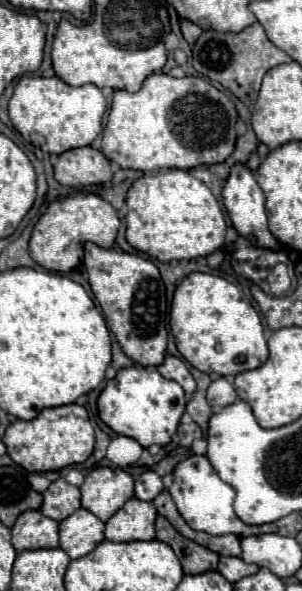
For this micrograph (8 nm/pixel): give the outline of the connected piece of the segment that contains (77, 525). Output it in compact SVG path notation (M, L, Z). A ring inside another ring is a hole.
M79 508L71 516L59 522L59 546L69 558L87 556L105 536L105 524L85 508Z

